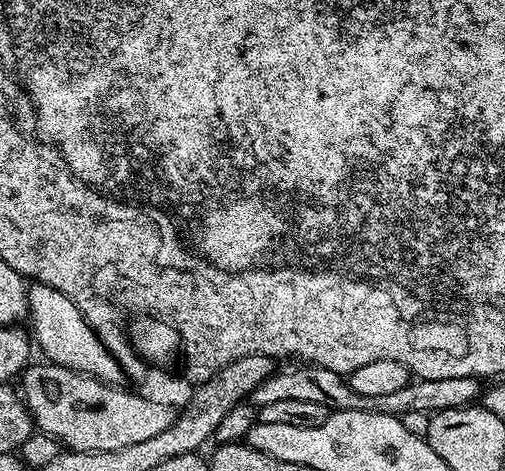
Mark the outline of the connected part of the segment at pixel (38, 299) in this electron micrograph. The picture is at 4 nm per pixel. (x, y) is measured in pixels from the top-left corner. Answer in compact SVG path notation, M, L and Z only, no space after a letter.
M31 282L26 292L28 297L28 323L34 326L32 339L40 350L46 354L45 358L49 362L67 367L73 371L79 371L82 375L91 375L101 383L118 385L123 382L122 367L112 357L112 353L100 341L100 337L84 321L80 309L67 295L52 289L43 283Z

